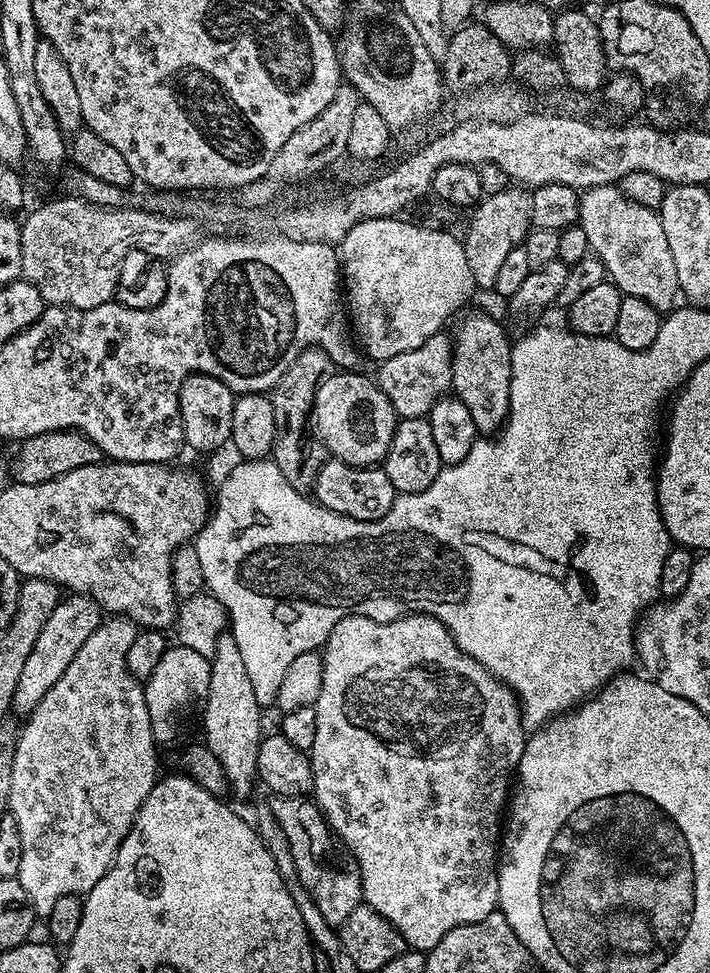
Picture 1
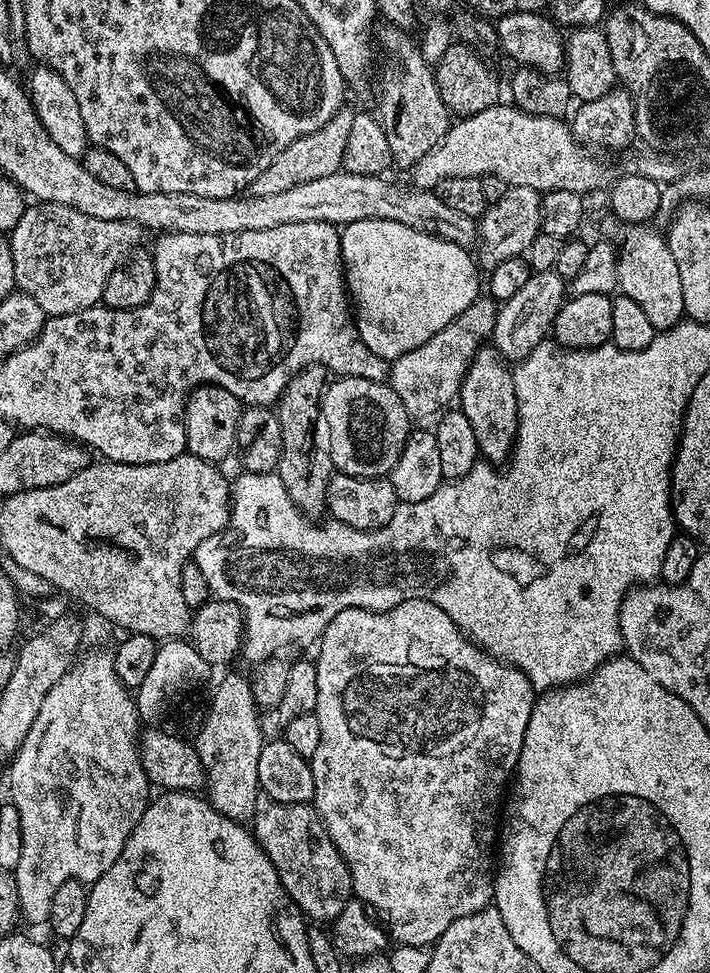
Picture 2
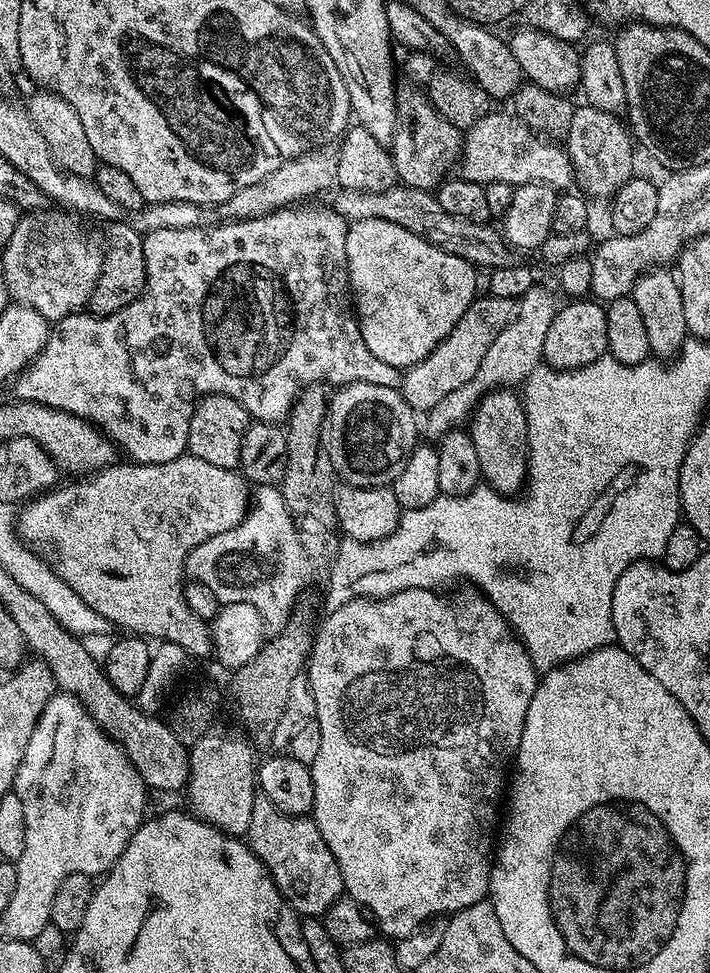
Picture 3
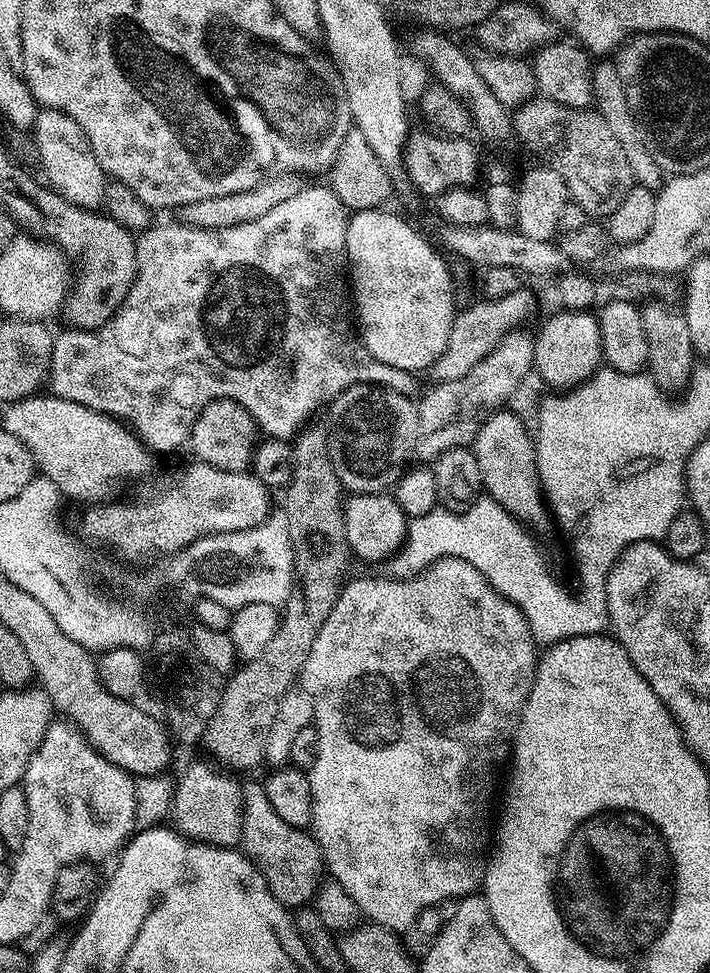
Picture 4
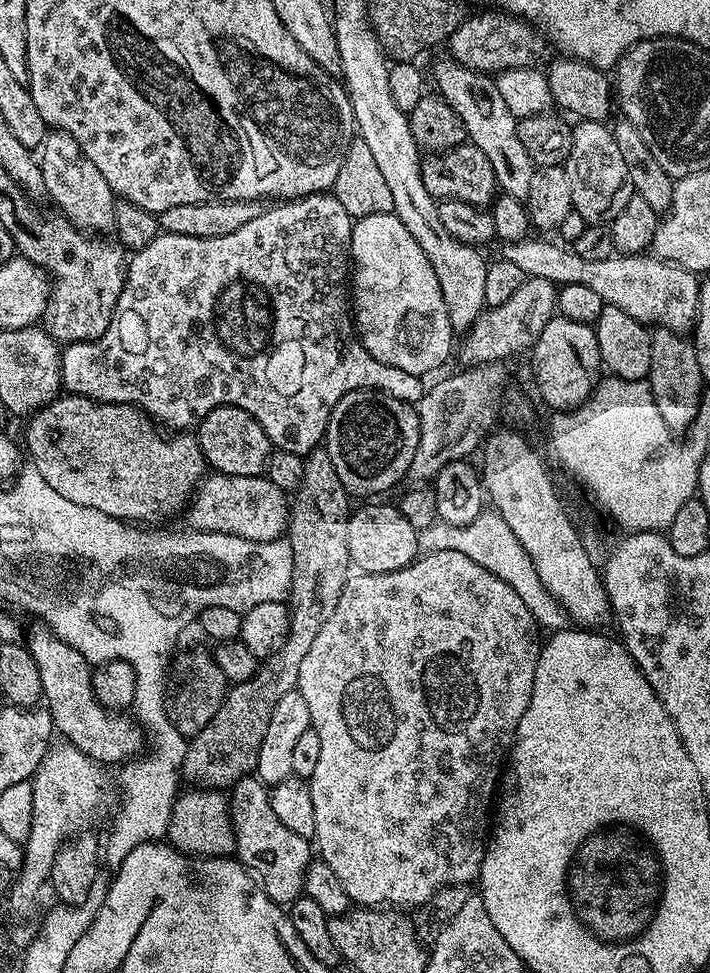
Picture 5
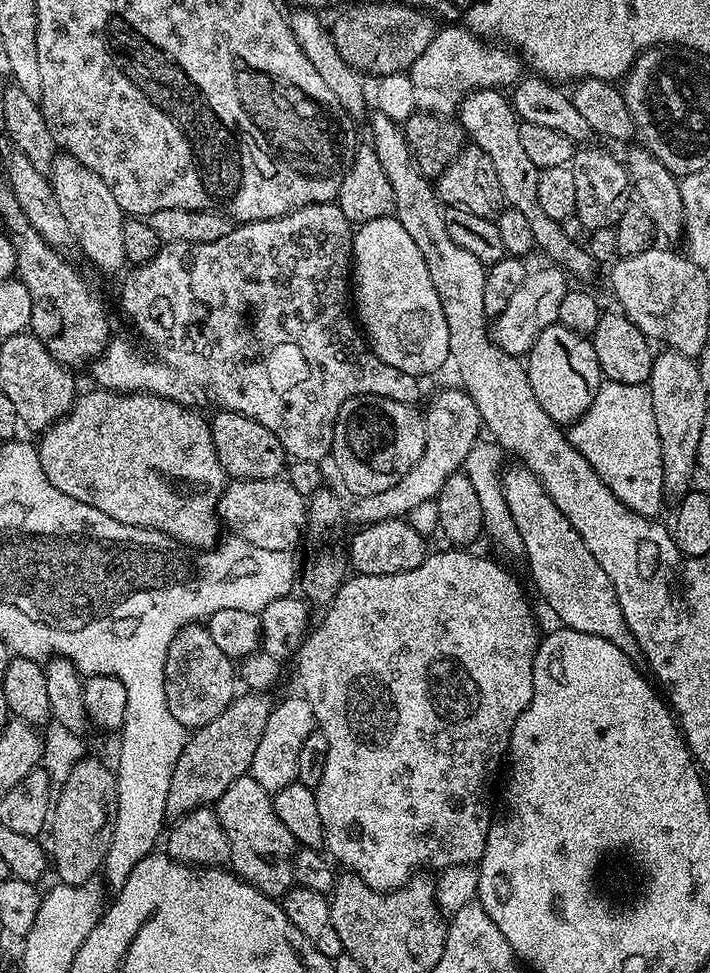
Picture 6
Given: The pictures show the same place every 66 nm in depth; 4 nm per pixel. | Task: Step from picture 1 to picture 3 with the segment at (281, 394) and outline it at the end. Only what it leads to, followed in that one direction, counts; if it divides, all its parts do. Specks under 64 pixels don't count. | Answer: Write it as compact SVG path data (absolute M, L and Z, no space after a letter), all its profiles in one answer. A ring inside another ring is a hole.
M311 384L298 394L292 403L284 433L286 434L286 474L278 487L286 506L290 510L292 520L300 529L301 537L328 536L334 532L336 511L336 490L338 477L330 458L325 452L322 437L325 435L328 419L328 403L330 399L329 385Z

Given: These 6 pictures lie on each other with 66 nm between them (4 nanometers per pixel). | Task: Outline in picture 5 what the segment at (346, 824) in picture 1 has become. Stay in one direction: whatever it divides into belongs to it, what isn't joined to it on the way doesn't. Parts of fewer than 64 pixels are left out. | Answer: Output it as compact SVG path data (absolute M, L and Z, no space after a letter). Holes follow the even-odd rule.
M458 550L425 551L410 566L390 574L360 572L349 575L342 598L338 598L338 606L334 606L334 614L330 614L326 626L318 630L302 662L302 670L298 670L296 688L302 698L306 698L306 706L310 706L311 728L322 742L318 767L308 781L310 798L314 802L314 848L319 859L334 870L353 905L409 910L415 904L427 905L432 895L447 884L468 886L471 880L473 883L479 877L502 765L509 755L512 739L516 737L518 722L522 714L526 714L526 706L532 697L541 647L541 629L526 602L514 594L514 586L506 586L502 578L478 566L474 558L458 554Z

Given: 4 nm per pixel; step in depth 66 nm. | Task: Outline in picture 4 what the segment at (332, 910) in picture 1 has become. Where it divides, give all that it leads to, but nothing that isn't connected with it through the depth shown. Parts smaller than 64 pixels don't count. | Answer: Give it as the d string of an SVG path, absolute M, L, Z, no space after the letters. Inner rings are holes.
M259 779L252 780L249 784L245 783L242 787L242 838L240 843L244 855L259 868L260 873L266 878L268 889L285 908L299 910L315 901L316 893L320 890L322 877L326 872L324 855L320 853L316 837L311 831L295 828L290 826L290 822L282 822L282 818L278 818L274 806L270 806L270 798L266 798L266 790Z

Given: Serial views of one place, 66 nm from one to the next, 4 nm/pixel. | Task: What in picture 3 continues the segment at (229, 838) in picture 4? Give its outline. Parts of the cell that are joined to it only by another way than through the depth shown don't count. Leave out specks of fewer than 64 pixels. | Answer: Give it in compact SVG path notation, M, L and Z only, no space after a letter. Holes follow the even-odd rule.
M219 728L198 738L198 742L191 745L188 753L187 807L193 816L205 820L226 835L244 838L250 830L254 798L258 794L258 756L252 753L253 745L239 731L227 732Z

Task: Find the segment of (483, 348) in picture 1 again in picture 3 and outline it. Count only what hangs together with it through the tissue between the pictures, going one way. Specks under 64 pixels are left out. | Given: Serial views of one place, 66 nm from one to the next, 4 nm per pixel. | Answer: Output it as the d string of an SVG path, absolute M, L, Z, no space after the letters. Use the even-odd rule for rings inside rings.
M498 388L484 393L470 417L470 431L483 483L504 496L517 495L528 479L526 414L523 399L514 393L512 388Z

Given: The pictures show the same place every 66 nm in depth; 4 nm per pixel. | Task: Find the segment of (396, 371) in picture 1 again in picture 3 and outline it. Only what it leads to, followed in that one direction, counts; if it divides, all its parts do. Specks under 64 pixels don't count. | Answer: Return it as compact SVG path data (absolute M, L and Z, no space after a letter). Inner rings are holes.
M484 294L473 300L462 318L458 318L456 327L450 330L448 337L436 344L434 350L422 358L422 362L410 366L403 373L402 393L410 407L417 413L427 413L428 409L442 402L450 390L458 390L458 386L470 382L474 374L478 374L478 366L482 366L486 350L490 350L494 338L498 338L502 326L506 326L513 311L513 301L506 298Z

